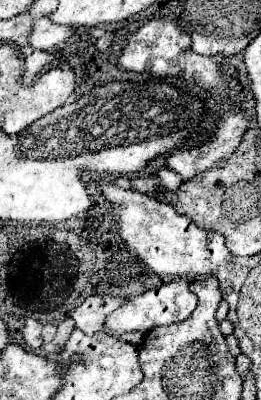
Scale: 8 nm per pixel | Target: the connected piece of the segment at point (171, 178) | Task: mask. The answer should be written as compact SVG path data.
M166 167L158 169L158 171L156 171L156 175L160 177L160 182L168 191L176 191L178 187L180 187L180 183L182 183L180 175L176 175L174 171L170 171L170 169L166 169Z

